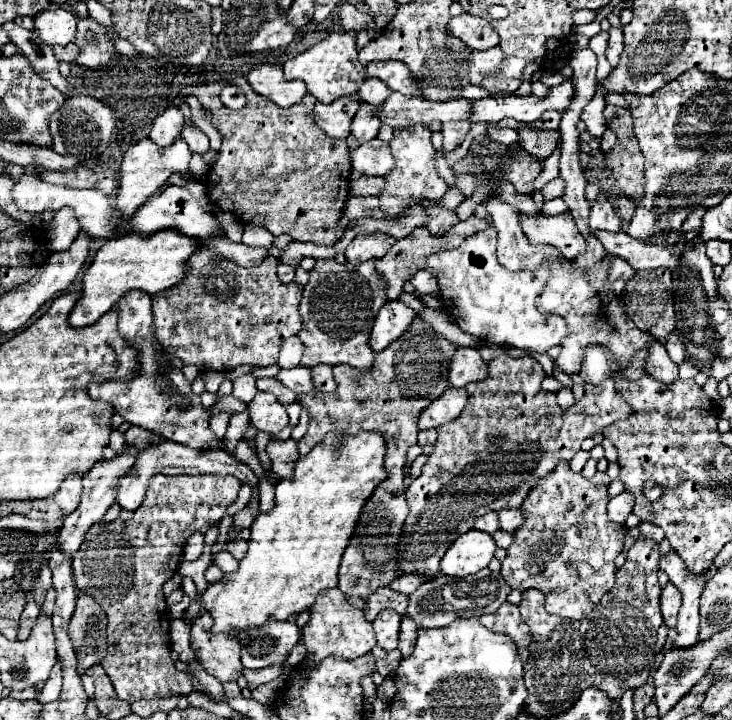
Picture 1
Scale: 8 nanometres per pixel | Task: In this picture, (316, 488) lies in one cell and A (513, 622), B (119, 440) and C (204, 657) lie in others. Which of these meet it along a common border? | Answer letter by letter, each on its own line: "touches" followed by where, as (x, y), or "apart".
A: apart
B: apart
C: touches (212, 622)

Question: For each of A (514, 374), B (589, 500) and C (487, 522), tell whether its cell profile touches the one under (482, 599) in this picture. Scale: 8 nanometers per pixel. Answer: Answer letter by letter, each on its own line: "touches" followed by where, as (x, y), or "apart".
A: touches (433, 578)
B: touches (505, 581)
C: apart

